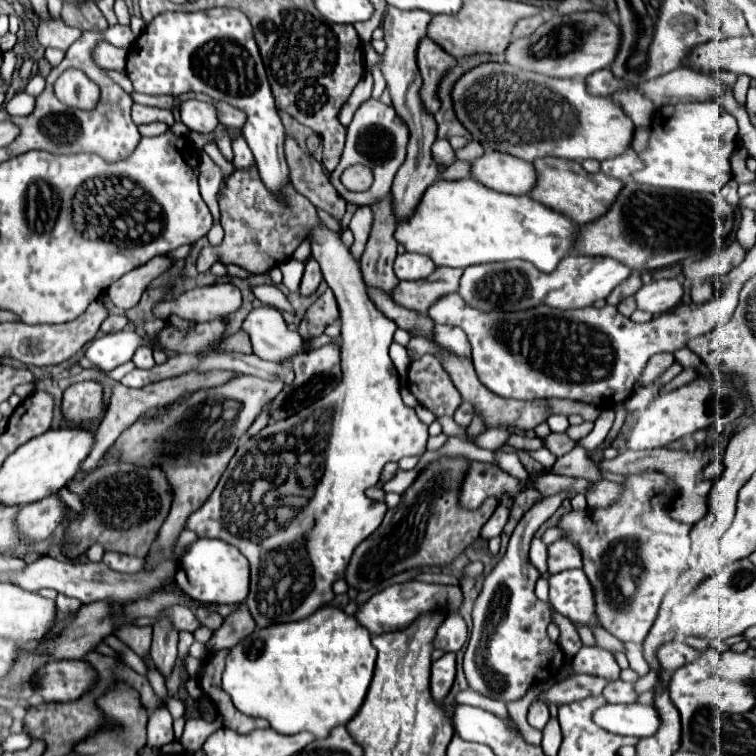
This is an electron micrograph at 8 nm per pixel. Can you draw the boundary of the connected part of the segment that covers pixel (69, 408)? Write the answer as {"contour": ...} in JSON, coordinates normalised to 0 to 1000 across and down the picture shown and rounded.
{"contour":[[[127,505],[95,508],[82,526],[82,545],[90,556],[119,558],[135,545],[135,513]]]}

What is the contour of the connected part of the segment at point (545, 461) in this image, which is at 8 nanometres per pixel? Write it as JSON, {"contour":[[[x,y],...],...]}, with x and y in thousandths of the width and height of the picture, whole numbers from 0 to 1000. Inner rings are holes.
{"contour":[[[714,593],[714,595],[706,595],[706,598],[698,598],[706,608],[712,608],[717,616],[722,616],[722,619],[730,619],[733,616],[733,611],[735,611],[735,603],[728,598],[728,595],[722,595],[722,593]]]}

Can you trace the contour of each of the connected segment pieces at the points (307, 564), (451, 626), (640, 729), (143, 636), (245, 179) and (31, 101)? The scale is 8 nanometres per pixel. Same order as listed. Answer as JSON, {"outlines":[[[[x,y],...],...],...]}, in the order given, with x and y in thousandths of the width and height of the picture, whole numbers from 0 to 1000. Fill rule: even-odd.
{"outlines":[[[[426,291],[407,307],[407,317],[413,325],[413,341],[421,344],[426,354],[426,365],[434,376],[434,381],[442,386],[447,410],[450,410],[450,429],[452,429],[452,442],[450,442],[450,474],[452,474],[452,500],[447,511],[431,521],[426,529],[421,529],[415,537],[402,540],[399,545],[384,550],[384,556],[368,558],[368,561],[354,561],[341,577],[325,582],[304,608],[299,624],[294,627],[286,648],[278,653],[278,659],[270,664],[265,675],[259,675],[251,688],[249,698],[257,701],[262,709],[270,712],[291,712],[307,722],[312,722],[331,743],[331,786],[325,791],[325,799],[331,804],[331,812],[336,815],[339,825],[344,831],[368,825],[368,823],[389,823],[389,820],[402,820],[410,812],[415,812],[421,804],[431,802],[439,791],[439,772],[450,765],[455,765],[455,754],[463,743],[463,735],[468,725],[484,714],[503,693],[511,680],[511,667],[495,667],[481,648],[495,643],[503,632],[503,622],[513,611],[526,611],[534,603],[558,603],[563,598],[563,585],[566,585],[566,563],[553,556],[548,540],[540,540],[526,519],[526,492],[513,471],[513,458],[519,455],[519,444],[524,439],[521,423],[511,421],[497,402],[489,397],[484,376],[479,370],[476,360],[476,347],[466,339],[463,328],[455,325],[452,315],[447,307],[437,304]],[[392,566],[415,566],[418,574],[434,577],[434,614],[423,611],[423,619],[415,624],[405,624],[405,635],[399,638],[407,643],[413,651],[405,661],[399,661],[397,677],[384,688],[384,690],[360,690],[354,701],[365,701],[365,706],[357,709],[336,709],[333,706],[333,690],[323,690],[325,685],[339,685],[333,677],[336,669],[331,667],[331,643],[339,630],[341,614],[347,614],[347,601],[341,598],[347,593],[347,582],[354,577],[362,577],[365,571],[384,571]]],[[[595,810],[595,812],[590,812],[587,823],[579,828],[579,836],[574,844],[574,857],[585,860],[585,862],[606,862],[614,854],[616,841],[619,841],[616,823],[611,820],[611,815],[606,810]]],[[[802,931],[786,942],[786,955],[810,971],[854,976],[870,966],[873,947],[862,931]]],[[[169,825],[169,828],[159,828],[153,833],[153,841],[169,854],[175,857],[185,870],[190,870],[196,876],[198,884],[206,886],[206,878],[198,873],[196,862],[198,862],[198,849],[201,849],[201,828],[177,828],[177,825]]],[[[325,222],[325,225],[310,225],[299,238],[296,238],[296,249],[291,251],[291,294],[296,302],[296,317],[288,325],[272,325],[267,328],[267,333],[262,336],[259,344],[259,354],[262,360],[272,360],[283,347],[294,347],[294,349],[312,349],[333,362],[349,362],[354,354],[368,352],[373,347],[378,347],[386,333],[397,325],[397,320],[405,315],[407,302],[413,302],[413,296],[418,296],[418,275],[410,270],[407,262],[402,262],[399,257],[394,257],[386,246],[386,241],[373,246],[373,257],[378,257],[376,265],[368,265],[344,238],[341,233],[341,222]]],[[[24,122],[13,135],[8,135],[8,146],[16,151],[16,153],[37,153],[48,140],[48,130],[34,124],[34,122]]]]}

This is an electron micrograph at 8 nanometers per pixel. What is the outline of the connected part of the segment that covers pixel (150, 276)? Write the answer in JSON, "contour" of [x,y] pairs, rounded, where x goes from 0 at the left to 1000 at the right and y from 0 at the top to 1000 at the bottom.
{"contour":[[[209,339],[209,341],[198,344],[196,349],[177,354],[172,362],[164,362],[159,370],[153,370],[143,381],[140,392],[146,394],[146,399],[153,407],[172,410],[185,399],[185,392],[193,384],[196,373],[201,373],[206,365],[212,365],[222,352],[225,352],[225,344],[217,339]]]}

